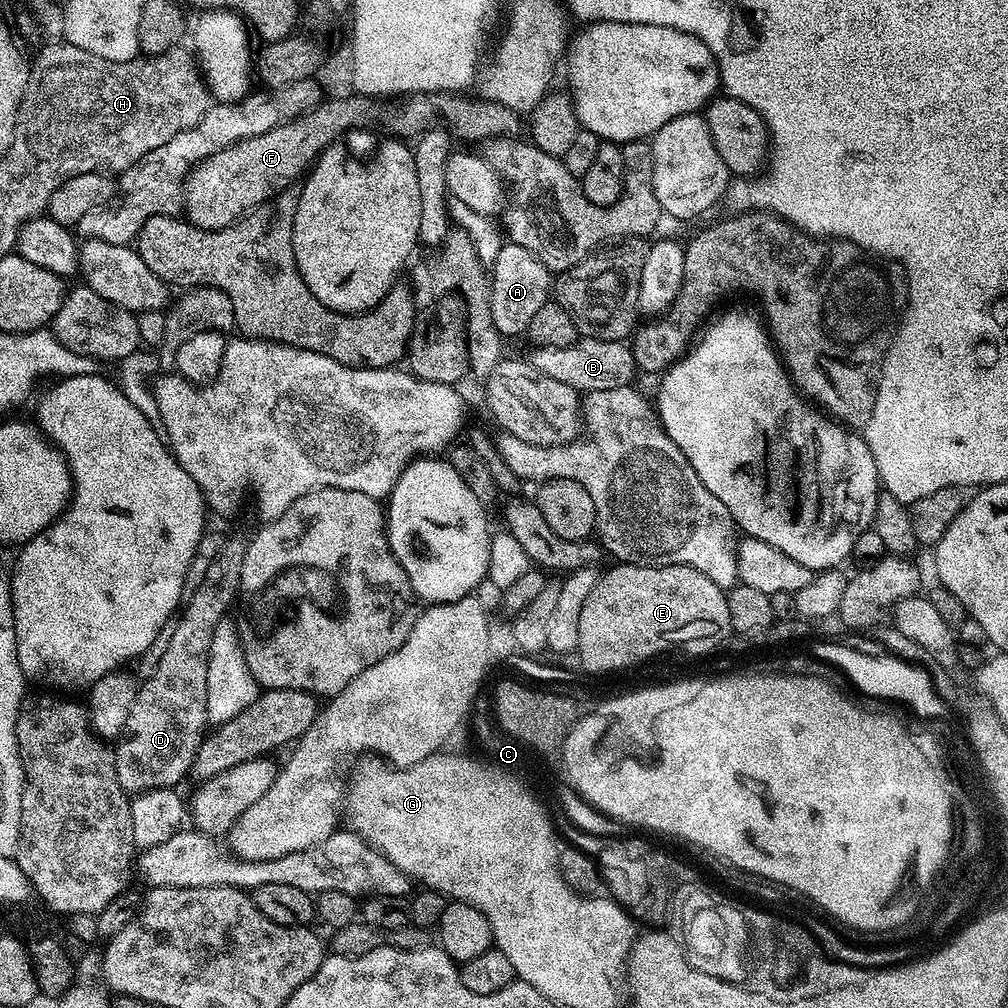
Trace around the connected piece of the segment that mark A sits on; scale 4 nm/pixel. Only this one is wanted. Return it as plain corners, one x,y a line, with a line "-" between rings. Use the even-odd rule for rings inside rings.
504,242
491,260
489,304
493,326
501,337
523,337
534,319
534,314
538,314
538,310
542,310
542,306
550,298
554,288
553,273
541,260
534,258
530,250
522,250
522,246
511,242

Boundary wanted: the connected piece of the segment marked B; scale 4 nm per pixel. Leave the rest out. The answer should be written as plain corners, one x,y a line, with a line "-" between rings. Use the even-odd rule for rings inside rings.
580,338
570,346
533,347
531,351
526,356
528,363
533,364
542,374
558,378
558,382
566,382
566,386
575,388
581,394
594,390
627,388
633,383
632,375
638,372
631,347
618,340
594,341
591,338

